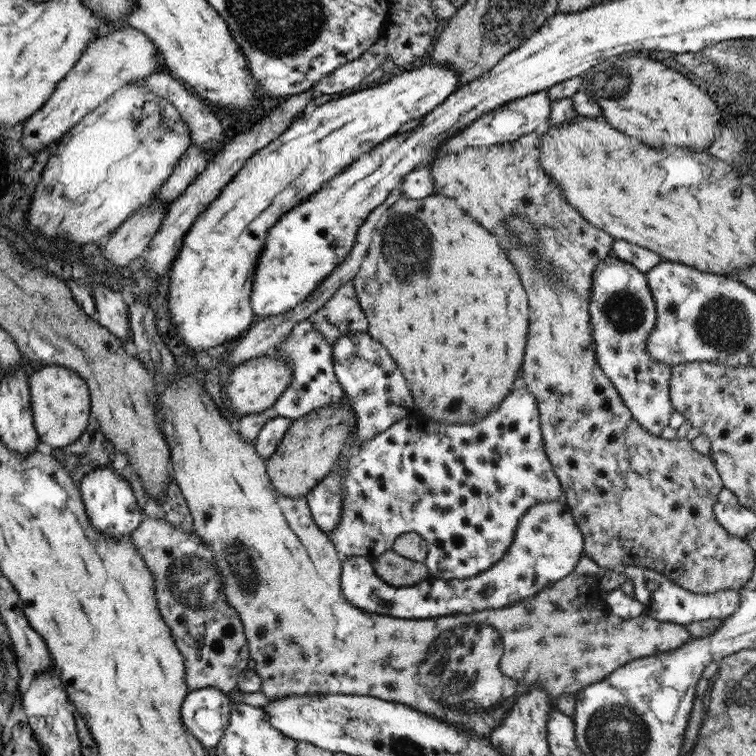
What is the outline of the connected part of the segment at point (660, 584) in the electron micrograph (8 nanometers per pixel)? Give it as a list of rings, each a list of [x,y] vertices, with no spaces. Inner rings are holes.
[[[619,563],[614,568],[607,567],[603,570],[604,572],[613,570],[615,574],[623,574],[625,579],[631,580],[635,600],[643,606],[644,614],[659,622],[684,625],[705,619],[719,619],[722,621],[730,616],[739,604],[739,589],[731,590],[727,588],[727,590],[713,592],[713,594],[697,595],[673,584],[668,577],[648,568]]]

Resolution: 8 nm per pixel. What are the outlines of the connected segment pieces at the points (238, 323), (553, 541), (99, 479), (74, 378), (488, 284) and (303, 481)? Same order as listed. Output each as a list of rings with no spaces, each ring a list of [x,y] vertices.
[[[437,61],[420,63],[420,66],[397,73],[380,85],[340,94],[324,104],[309,108],[296,117],[278,138],[245,160],[217,197],[196,215],[193,224],[183,235],[179,252],[168,270],[167,308],[175,336],[187,347],[188,353],[206,352],[223,346],[228,339],[237,340],[248,331],[253,320],[249,295],[257,257],[263,248],[265,233],[283,213],[317,191],[325,181],[332,179],[357,157],[394,136],[401,124],[407,120],[421,119],[441,104],[457,86],[457,71],[453,71],[449,65]]]
[[[562,500],[541,502],[529,507],[517,521],[513,541],[505,554],[490,569],[481,574],[461,580],[441,580],[427,576],[417,584],[394,587],[383,582],[372,569],[370,559],[362,556],[341,558],[340,587],[345,600],[369,614],[390,616],[398,619],[432,619],[438,616],[469,614],[485,609],[500,609],[512,606],[515,602],[529,598],[554,581],[565,578],[577,561],[583,556],[582,534],[575,524],[570,510]]]
[[[101,466],[95,468],[85,474],[81,481],[77,484],[81,494],[81,502],[83,502],[84,514],[89,520],[89,526],[103,534],[105,538],[121,538],[127,536],[143,519],[143,515],[139,511],[133,490],[129,488],[129,484],[123,480],[123,476],[119,476],[114,472],[111,466]]]
[[[56,365],[41,368],[29,376],[29,402],[31,402],[30,411],[35,433],[39,444],[34,450],[51,456],[49,452],[55,448],[57,450],[57,464],[59,464],[59,450],[70,445],[91,423],[89,392],[86,382],[71,370]]]
[[[435,194],[419,199],[397,199],[383,211],[383,214],[379,215],[379,220],[372,230],[369,248],[361,259],[352,281],[357,303],[367,319],[366,334],[382,348],[385,348],[395,367],[400,370],[401,376],[405,378],[405,382],[409,386],[409,393],[414,407],[417,408],[418,416],[435,423],[473,424],[475,420],[481,420],[481,416],[487,416],[489,412],[493,412],[497,408],[497,404],[501,403],[505,396],[515,388],[517,372],[522,369],[529,309],[527,300],[525,300],[525,292],[517,280],[517,274],[515,274],[513,266],[507,262],[501,248],[497,246],[495,238],[489,232],[485,232],[481,228],[481,224],[475,224],[455,204],[455,200],[447,200],[447,198]]]
[[[346,398],[339,406],[317,408],[304,417],[292,420],[275,451],[264,461],[267,478],[275,492],[281,492],[283,496],[304,497],[321,478],[331,472],[339,451],[350,440],[349,433],[353,427],[356,427],[356,417],[353,406]]]

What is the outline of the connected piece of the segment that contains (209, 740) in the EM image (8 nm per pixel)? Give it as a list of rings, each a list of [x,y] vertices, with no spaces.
[[[207,687],[188,691],[180,706],[180,719],[187,732],[203,746],[215,746],[229,720],[231,702],[226,693]]]

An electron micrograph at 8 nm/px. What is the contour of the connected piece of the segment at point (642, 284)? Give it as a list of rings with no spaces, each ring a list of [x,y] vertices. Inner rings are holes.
[[[612,255],[599,261],[592,274],[589,296],[589,323],[591,323],[597,365],[605,377],[613,383],[623,405],[631,416],[651,435],[659,436],[661,429],[667,426],[673,412],[668,398],[668,380],[670,368],[665,364],[653,361],[646,356],[644,343],[652,332],[656,312],[653,299],[647,286],[645,273],[637,270],[632,264],[614,258]]]

